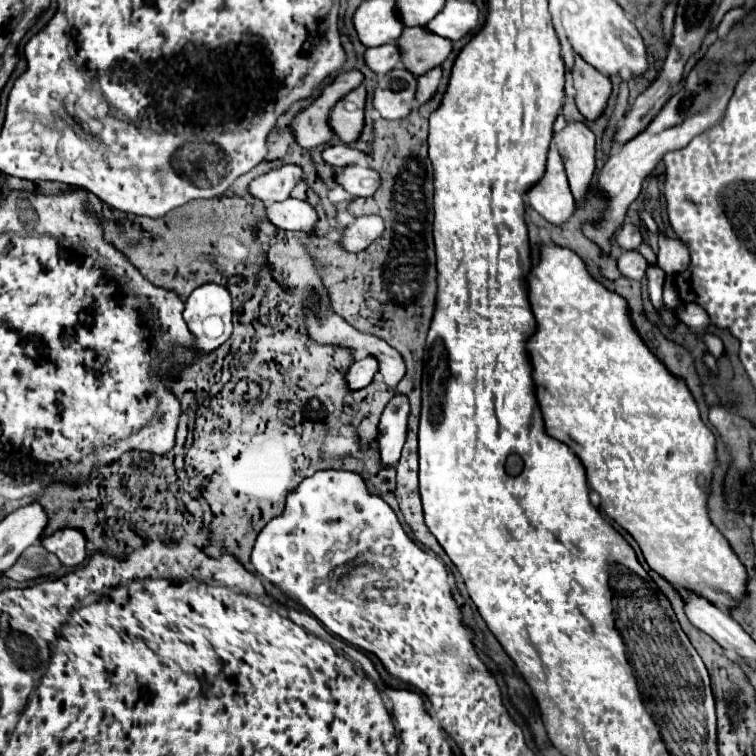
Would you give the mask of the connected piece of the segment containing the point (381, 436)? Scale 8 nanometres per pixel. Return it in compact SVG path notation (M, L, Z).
M394 396L382 412L378 424L378 452L380 452L382 468L390 468L398 464L400 450L406 440L408 410L410 406L406 396Z

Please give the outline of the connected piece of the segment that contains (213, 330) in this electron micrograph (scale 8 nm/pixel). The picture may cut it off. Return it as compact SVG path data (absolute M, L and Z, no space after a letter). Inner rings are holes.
M218 284L198 286L186 300L184 320L194 336L188 348L194 350L196 356L206 356L208 352L214 352L216 348L220 348L220 344L224 344L232 334L232 300L228 290Z

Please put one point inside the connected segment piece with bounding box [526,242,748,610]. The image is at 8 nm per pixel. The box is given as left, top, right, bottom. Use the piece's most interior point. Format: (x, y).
(637, 431)

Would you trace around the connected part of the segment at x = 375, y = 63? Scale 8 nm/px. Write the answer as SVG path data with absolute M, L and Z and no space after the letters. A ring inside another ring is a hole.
M384 44L380 48L368 48L364 52L364 64L374 74L388 74L392 68L400 66L400 52L396 44Z

